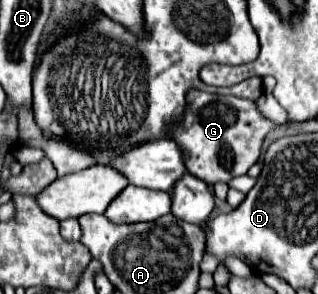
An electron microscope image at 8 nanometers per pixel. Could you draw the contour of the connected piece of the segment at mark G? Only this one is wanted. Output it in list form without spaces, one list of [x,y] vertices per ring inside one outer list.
[[[191,90],[187,92],[187,110],[183,114],[183,122],[179,122],[175,128],[173,140],[179,142],[187,154],[191,154],[191,158],[187,158],[189,174],[207,182],[209,186],[215,186],[217,182],[229,184],[231,178],[247,174],[261,156],[263,140],[275,128],[277,124],[265,118],[253,100]]]

